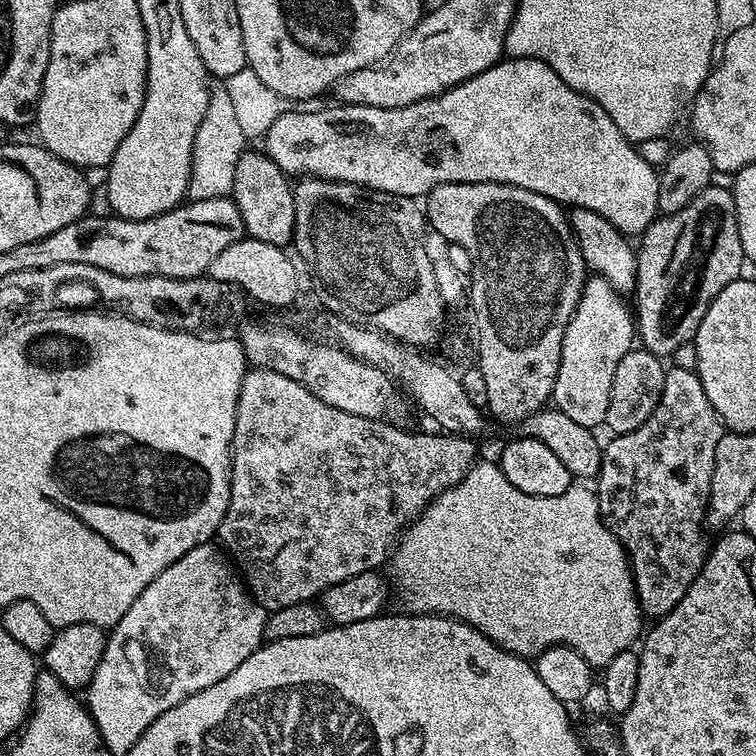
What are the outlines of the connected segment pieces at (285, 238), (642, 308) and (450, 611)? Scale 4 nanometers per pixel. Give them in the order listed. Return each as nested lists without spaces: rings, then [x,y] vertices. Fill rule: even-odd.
[[[245,150],[234,166],[234,186],[230,199],[242,214],[245,233],[258,242],[270,242],[270,246],[287,249],[293,243],[294,194],[293,181],[270,159],[263,150]]]
[[[709,186],[706,190],[702,190],[702,194],[698,194],[698,198],[694,198],[694,202],[687,204],[682,210],[675,212],[673,216],[661,215],[652,221],[647,230],[639,237],[638,251],[636,254],[636,290],[634,293],[634,324],[638,329],[638,340],[643,347],[654,355],[661,358],[668,358],[671,352],[676,352],[684,343],[691,341],[695,337],[698,326],[702,322],[702,318],[706,314],[706,310],[710,306],[710,302],[714,298],[718,298],[718,294],[722,294],[722,290],[726,290],[726,286],[730,286],[730,282],[741,279],[743,268],[746,268],[744,251],[742,250],[742,238],[738,234],[738,218],[736,217],[736,207],[734,206],[734,198],[731,191],[727,187],[716,188],[717,186]]]
[[[483,460],[473,464],[453,488],[447,488],[441,496],[437,496],[425,512],[405,528],[400,539],[396,541],[386,564],[395,599],[397,596],[404,603],[403,611],[408,614],[435,614],[461,620],[463,624],[476,628],[486,638],[493,640],[499,648],[515,656],[535,658],[556,644],[564,644],[582,654],[582,658],[586,658],[586,662],[592,665],[593,669],[603,669],[604,665],[610,662],[610,658],[618,658],[618,654],[629,651],[641,639],[642,613],[640,600],[636,596],[636,587],[632,581],[632,567],[628,565],[628,556],[615,534],[604,525],[604,517],[600,515],[595,491],[588,486],[573,486],[562,494],[553,496],[522,494],[522,490],[510,486],[510,481],[507,480],[506,474],[502,474],[499,463],[492,461],[491,464],[490,461]]]

